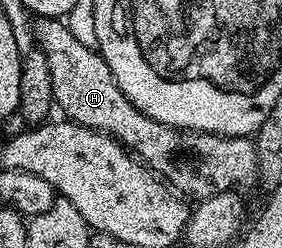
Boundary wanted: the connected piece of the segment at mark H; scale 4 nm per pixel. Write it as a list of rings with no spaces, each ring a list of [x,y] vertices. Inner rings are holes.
[[[39,17],[34,22],[34,46],[45,53],[54,106],[58,110],[60,107],[70,122],[114,135],[128,152],[134,153],[152,171],[162,176],[178,194],[192,200],[202,201],[219,191],[256,186],[259,169],[255,164],[255,144],[250,138],[184,131],[150,119],[131,104],[125,93],[121,93],[109,65],[98,50],[81,45],[81,41],[69,33],[62,18]]]

